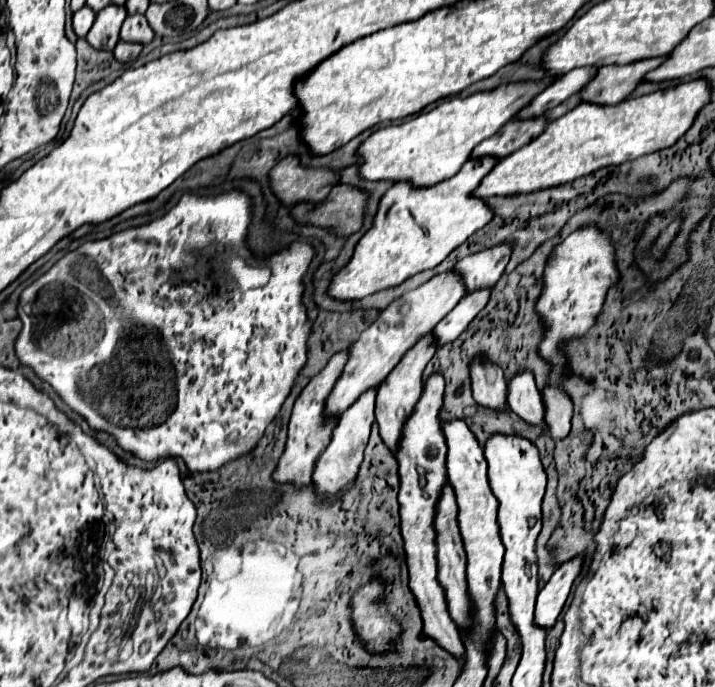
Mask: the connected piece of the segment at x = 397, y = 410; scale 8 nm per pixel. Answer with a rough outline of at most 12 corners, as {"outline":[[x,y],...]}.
{"outline":[[419,338],[377,390],[375,418],[393,452],[437,350]]}

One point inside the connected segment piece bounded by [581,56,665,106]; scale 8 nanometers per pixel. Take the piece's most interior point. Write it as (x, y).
(612, 84)

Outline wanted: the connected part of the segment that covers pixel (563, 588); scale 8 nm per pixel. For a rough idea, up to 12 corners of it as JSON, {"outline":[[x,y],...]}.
{"outline":[[583,558],[561,564],[535,600],[535,622],[553,628]]}

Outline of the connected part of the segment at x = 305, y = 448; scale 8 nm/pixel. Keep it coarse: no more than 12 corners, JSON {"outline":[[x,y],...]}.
{"outline":[[347,352],[335,354],[299,394],[277,484],[311,484],[317,456],[337,420],[323,402]]}

